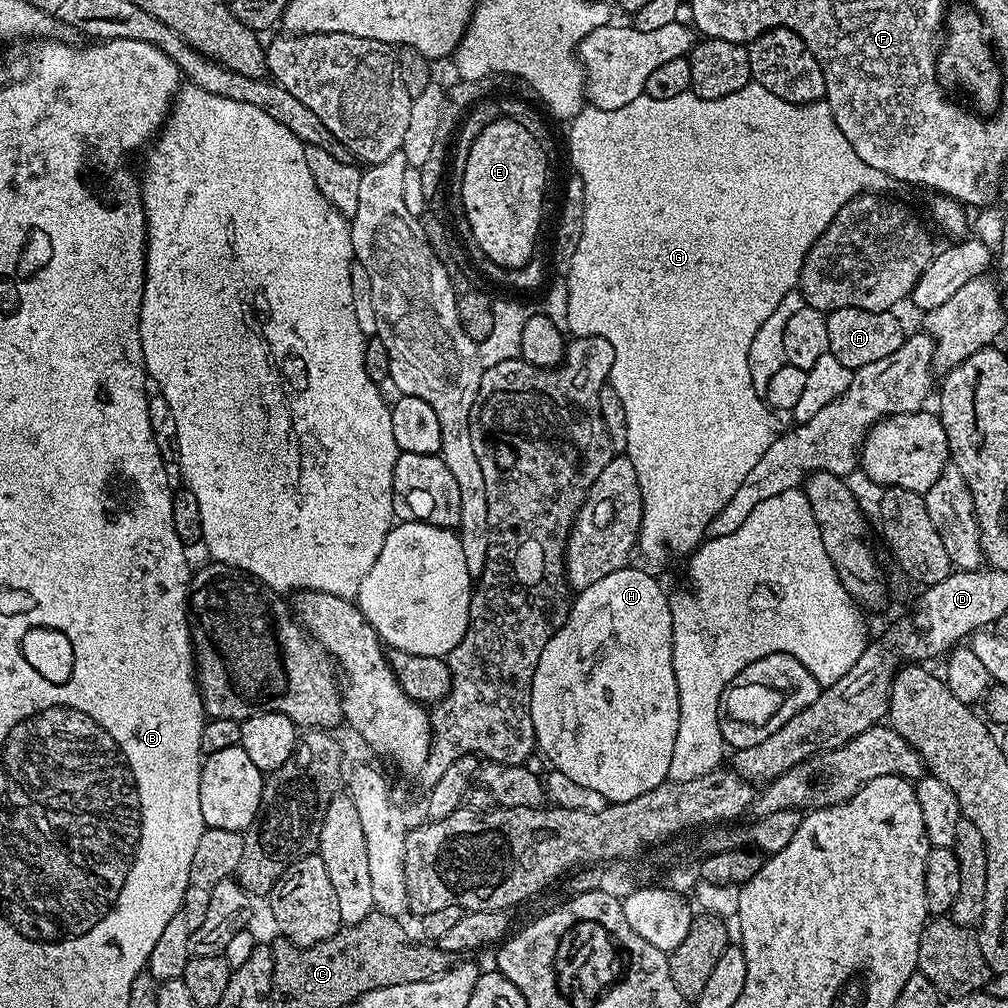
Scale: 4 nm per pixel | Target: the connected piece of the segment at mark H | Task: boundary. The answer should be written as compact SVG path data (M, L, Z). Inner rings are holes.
M627 566L607 574L589 588L579 589L580 596L571 601L568 610L568 620L546 642L542 654L538 658L538 666L534 670L532 679L532 691L528 693L528 709L530 718L534 722L534 734L536 735L537 749L546 759L552 763L551 767L557 772L566 774L574 782L581 786L587 786L602 798L606 798L609 804L621 804L630 802L646 790L654 790L663 780L668 779L670 770L670 758L674 754L674 738L678 738L678 722L680 711L678 710L678 682L674 682L674 650L672 649L672 602L669 593L664 593L664 588L655 580L651 571L643 567L634 568Z

